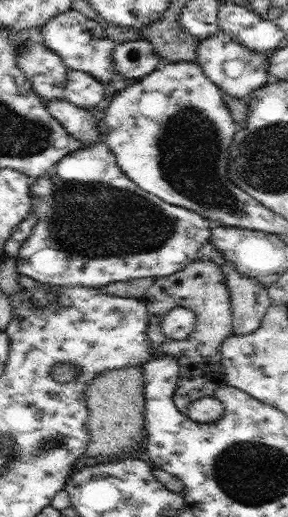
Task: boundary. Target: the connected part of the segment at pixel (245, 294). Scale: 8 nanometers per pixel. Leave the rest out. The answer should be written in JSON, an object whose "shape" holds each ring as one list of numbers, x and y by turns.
{"shape":[[210,240,201,246,198,255,199,259,215,261,224,274,233,309,233,335,255,332,272,301,268,288,260,279,248,277,238,271,238,268,216,249]]}

